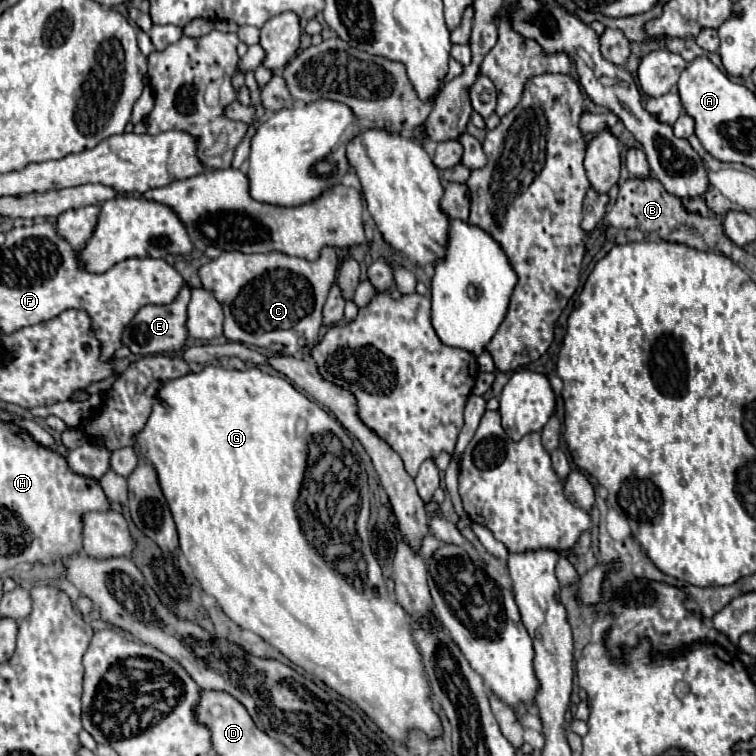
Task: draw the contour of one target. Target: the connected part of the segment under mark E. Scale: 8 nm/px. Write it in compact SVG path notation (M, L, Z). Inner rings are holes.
M184 283L180 293L176 295L174 303L170 303L170 305L146 305L136 313L136 317L124 329L124 335L122 335L122 341L130 347L130 351L134 355L144 357L144 355L154 355L154 353L172 353L172 351L180 351L184 347L186 337L188 337L186 307L190 301L190 291L192 291L192 287L188 283Z

